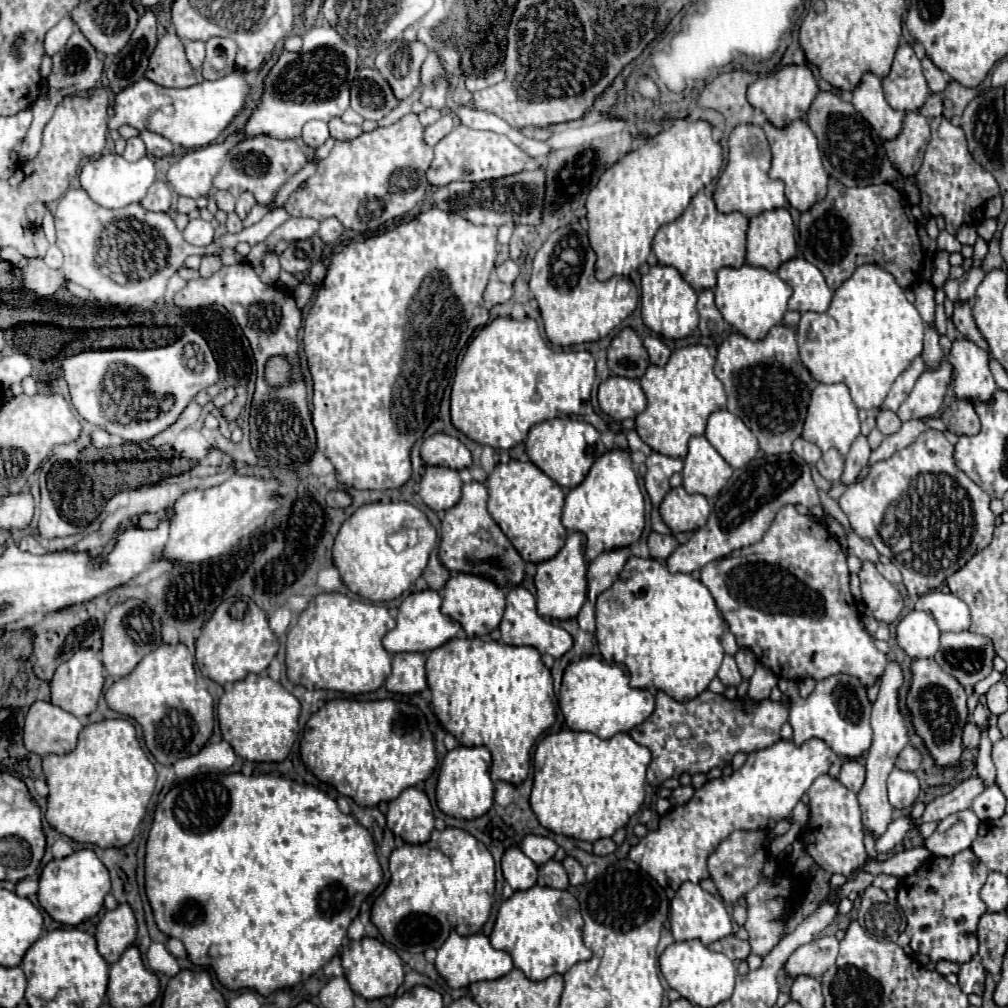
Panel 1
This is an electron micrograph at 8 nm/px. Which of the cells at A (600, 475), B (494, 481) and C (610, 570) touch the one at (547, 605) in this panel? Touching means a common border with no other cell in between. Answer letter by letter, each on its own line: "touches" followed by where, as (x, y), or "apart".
A: touches (584, 543)
B: touches (557, 551)
C: touches (586, 582)

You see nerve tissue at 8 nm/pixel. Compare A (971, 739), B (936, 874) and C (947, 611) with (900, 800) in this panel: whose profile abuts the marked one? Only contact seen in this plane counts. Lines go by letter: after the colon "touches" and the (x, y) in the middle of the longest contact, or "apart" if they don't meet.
A: apart
B: apart
C: apart

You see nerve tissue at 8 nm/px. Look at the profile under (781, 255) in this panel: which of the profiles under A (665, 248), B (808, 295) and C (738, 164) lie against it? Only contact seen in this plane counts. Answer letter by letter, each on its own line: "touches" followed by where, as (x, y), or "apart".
A: touches (746, 241)
B: touches (785, 262)
C: touches (768, 210)

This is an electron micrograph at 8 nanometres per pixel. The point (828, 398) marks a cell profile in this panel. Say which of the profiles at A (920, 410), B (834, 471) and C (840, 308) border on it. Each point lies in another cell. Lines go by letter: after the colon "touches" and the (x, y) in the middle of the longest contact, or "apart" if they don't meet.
A: apart
B: touches (835, 450)
C: touches (847, 388)

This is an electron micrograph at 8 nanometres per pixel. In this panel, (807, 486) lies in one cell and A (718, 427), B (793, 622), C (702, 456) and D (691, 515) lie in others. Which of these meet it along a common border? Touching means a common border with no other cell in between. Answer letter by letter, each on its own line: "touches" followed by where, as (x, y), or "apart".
A: touches (750, 462)
B: touches (750, 544)
C: touches (722, 488)
D: touches (708, 518)

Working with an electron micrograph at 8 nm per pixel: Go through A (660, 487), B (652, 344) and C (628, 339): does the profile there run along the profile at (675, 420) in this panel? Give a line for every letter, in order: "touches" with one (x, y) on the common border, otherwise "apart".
A: touches (667, 455)
B: touches (664, 364)
C: touches (644, 372)

